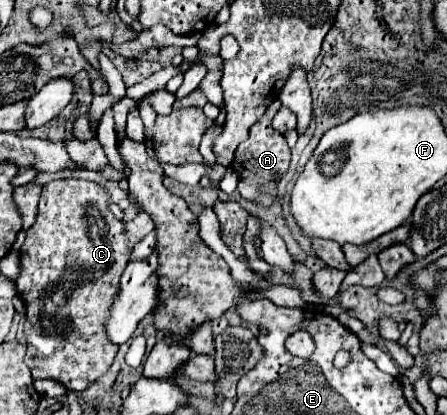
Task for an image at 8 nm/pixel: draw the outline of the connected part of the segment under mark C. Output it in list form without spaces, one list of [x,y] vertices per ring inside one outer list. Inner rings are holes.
[[[60,178],[42,186],[36,222],[26,230],[26,242],[20,250],[22,272],[16,280],[18,294],[28,306],[24,322],[28,352],[24,360],[34,380],[52,378],[66,384],[70,390],[86,390],[110,370],[118,354],[118,346],[106,338],[106,318],[110,316],[110,306],[120,294],[120,278],[132,248],[154,230],[154,222],[146,212],[138,212],[130,222],[118,220],[110,212],[108,200],[108,190],[90,180]]]

